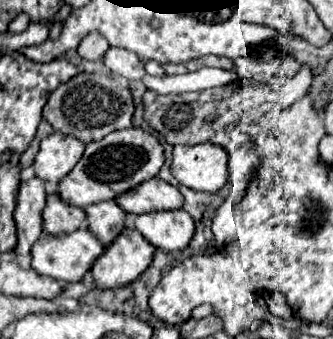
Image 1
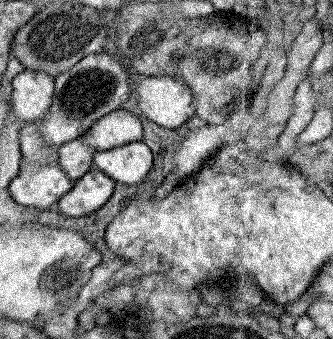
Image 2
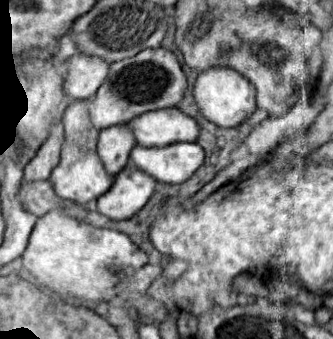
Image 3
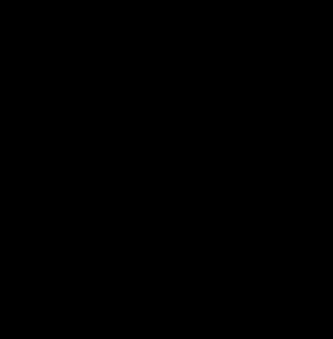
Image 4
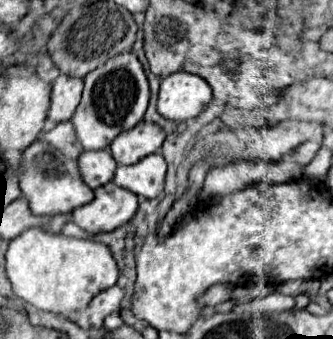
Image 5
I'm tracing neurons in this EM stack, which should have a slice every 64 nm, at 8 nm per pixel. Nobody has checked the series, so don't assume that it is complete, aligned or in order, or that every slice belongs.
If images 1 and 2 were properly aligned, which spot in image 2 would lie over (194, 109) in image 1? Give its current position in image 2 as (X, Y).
(162, 40)

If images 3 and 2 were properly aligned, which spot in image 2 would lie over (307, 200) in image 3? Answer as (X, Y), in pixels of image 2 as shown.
(253, 209)

